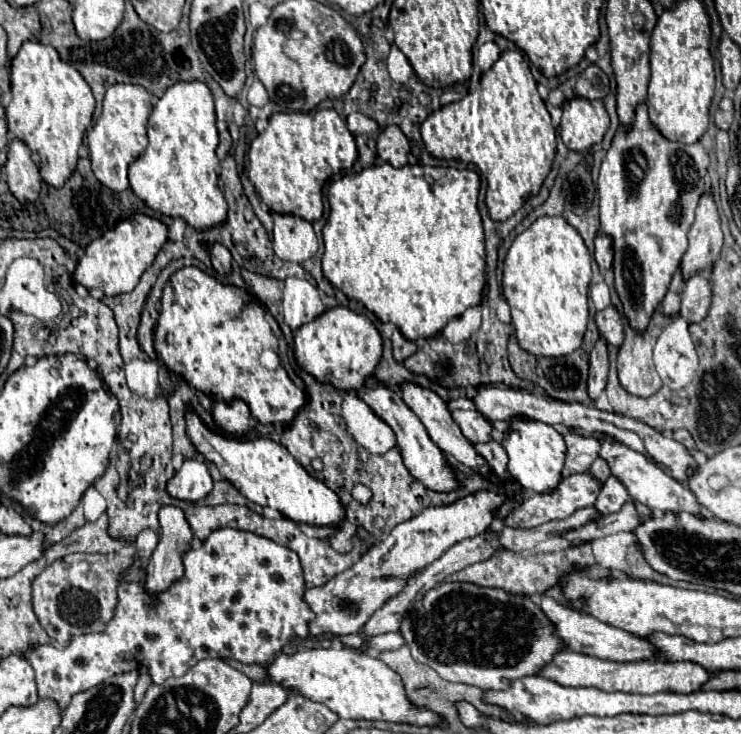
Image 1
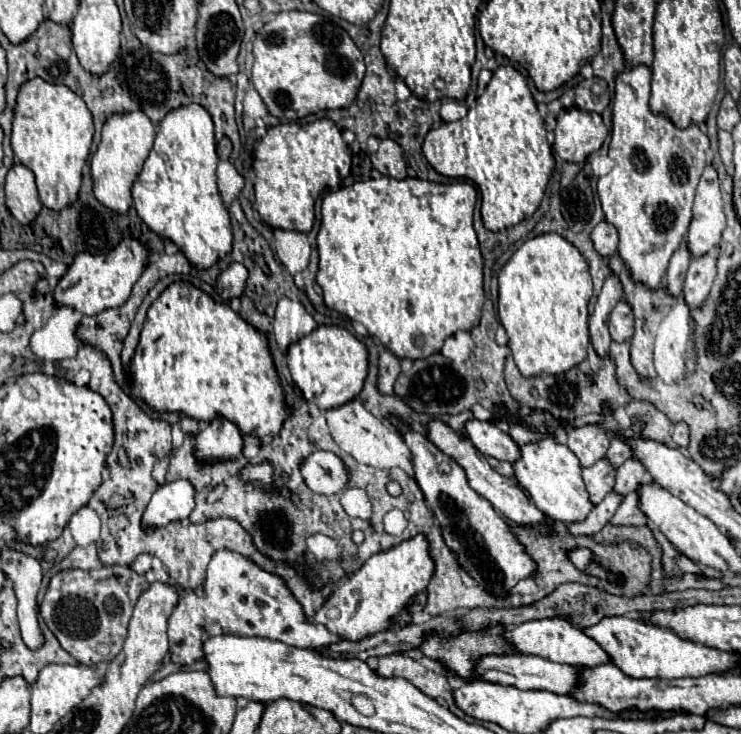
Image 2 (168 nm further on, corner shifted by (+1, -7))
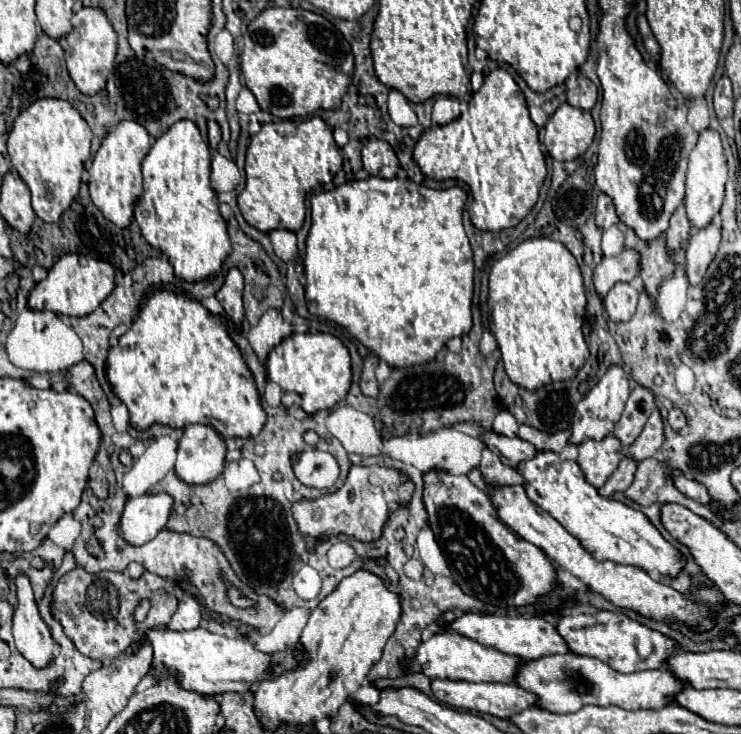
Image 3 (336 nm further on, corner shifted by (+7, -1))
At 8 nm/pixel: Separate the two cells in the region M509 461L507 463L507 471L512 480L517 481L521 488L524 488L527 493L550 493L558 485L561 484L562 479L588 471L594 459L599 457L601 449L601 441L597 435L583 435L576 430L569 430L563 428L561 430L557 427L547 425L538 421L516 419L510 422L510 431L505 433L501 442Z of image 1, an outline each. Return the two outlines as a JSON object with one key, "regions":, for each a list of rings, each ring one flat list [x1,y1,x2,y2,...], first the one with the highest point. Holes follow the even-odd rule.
{"regions":[[[516,419,510,422,510,431,501,442,509,461,507,471,527,493,550,493,561,484,567,446,564,434,557,427,538,421]],[[561,429,567,446,562,477,570,477,588,471,594,459,599,457,601,441,597,435,583,435,576,430]]]}

